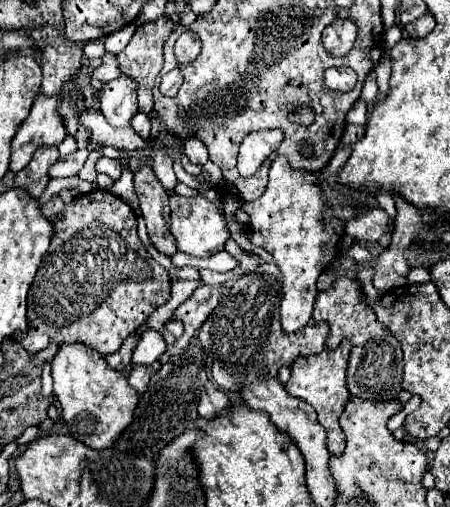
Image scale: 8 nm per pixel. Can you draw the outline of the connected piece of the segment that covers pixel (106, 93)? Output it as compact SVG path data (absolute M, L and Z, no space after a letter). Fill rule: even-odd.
M120 74L116 80L104 84L100 92L102 114L110 126L130 126L132 116L138 112L136 82Z

